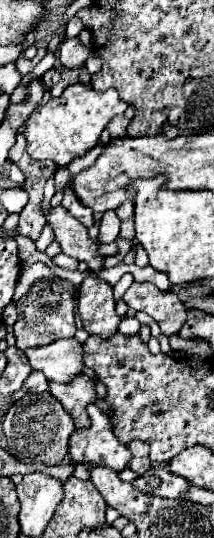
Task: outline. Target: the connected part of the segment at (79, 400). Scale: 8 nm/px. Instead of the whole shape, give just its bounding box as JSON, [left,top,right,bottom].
[49,374,99,428]

